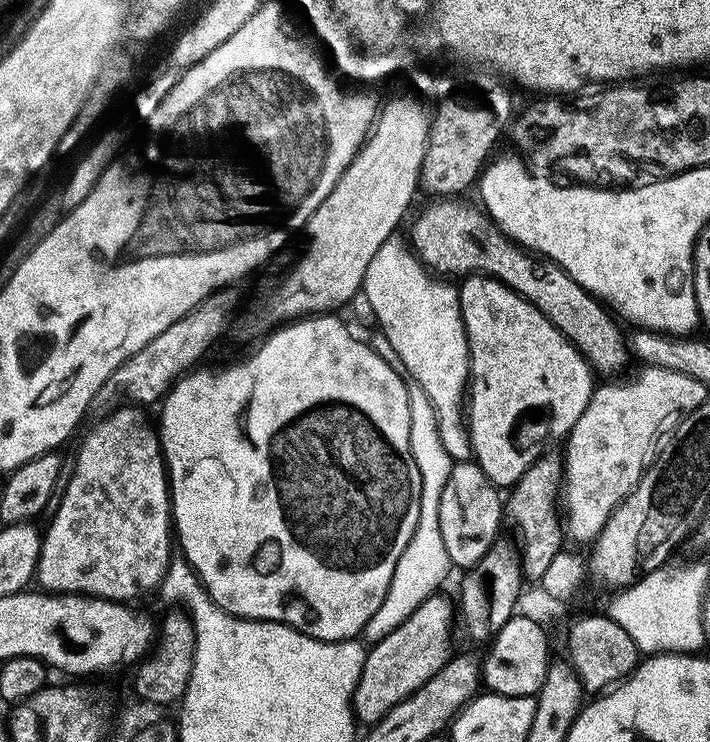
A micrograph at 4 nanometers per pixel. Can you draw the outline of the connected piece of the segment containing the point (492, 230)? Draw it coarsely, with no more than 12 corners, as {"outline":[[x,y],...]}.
{"outline":[[436,198],[410,248],[440,278],[492,276],[604,378],[628,364],[609,309],[509,240],[483,207]]}

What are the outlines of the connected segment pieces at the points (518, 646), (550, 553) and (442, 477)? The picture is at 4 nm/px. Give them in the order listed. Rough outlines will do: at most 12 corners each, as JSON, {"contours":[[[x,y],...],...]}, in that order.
{"contours":[[[513,615],[482,656],[482,684],[535,696],[546,682],[545,625]],[[539,456],[506,496],[523,575],[542,580],[566,538],[564,461]],[[405,379],[418,526],[362,636],[398,630],[450,569],[438,502],[453,458],[430,398]]]}

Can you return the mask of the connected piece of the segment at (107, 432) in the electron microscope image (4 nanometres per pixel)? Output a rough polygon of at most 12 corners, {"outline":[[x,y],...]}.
{"outline":[[97,419],[43,533],[49,594],[132,602],[174,555],[157,429]]}

